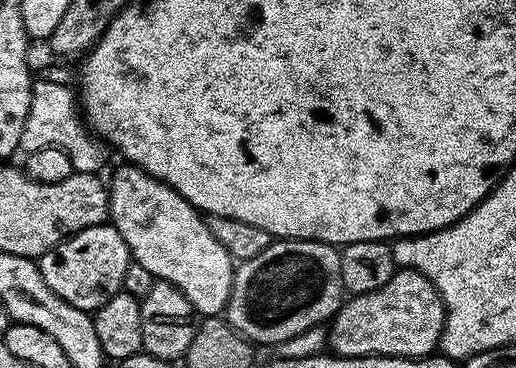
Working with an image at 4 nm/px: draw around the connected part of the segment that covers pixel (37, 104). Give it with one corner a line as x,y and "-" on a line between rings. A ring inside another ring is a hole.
38,81
31,84
33,97
29,103
23,134
20,135
19,150
23,154
56,146
69,155
73,169
77,173
97,173
108,161
109,146
89,132
78,108
77,98
64,85
56,81

